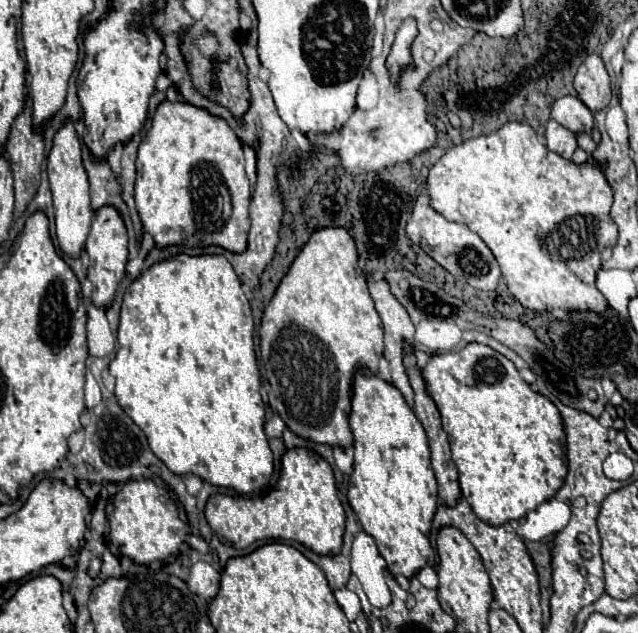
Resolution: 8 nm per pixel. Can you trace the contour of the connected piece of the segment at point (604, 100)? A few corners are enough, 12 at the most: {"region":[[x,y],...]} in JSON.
{"region":[[598,54],[576,72],[578,98],[598,112],[610,102],[610,78]]}

